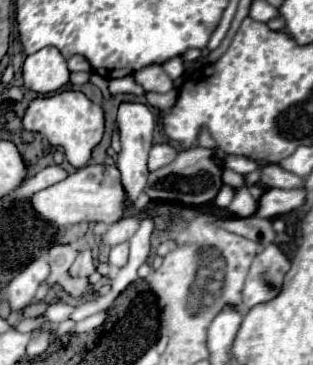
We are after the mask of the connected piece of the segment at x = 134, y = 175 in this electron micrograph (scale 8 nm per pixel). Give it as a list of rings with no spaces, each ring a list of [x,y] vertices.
[[[126,101],[120,105],[118,109],[118,127],[120,127],[120,141],[122,141],[122,151],[118,153],[116,165],[122,173],[122,185],[130,197],[130,201],[136,201],[138,193],[144,189],[146,179],[148,179],[148,153],[152,147],[152,131],[154,131],[154,115],[150,113],[150,109],[142,103],[136,101]]]

